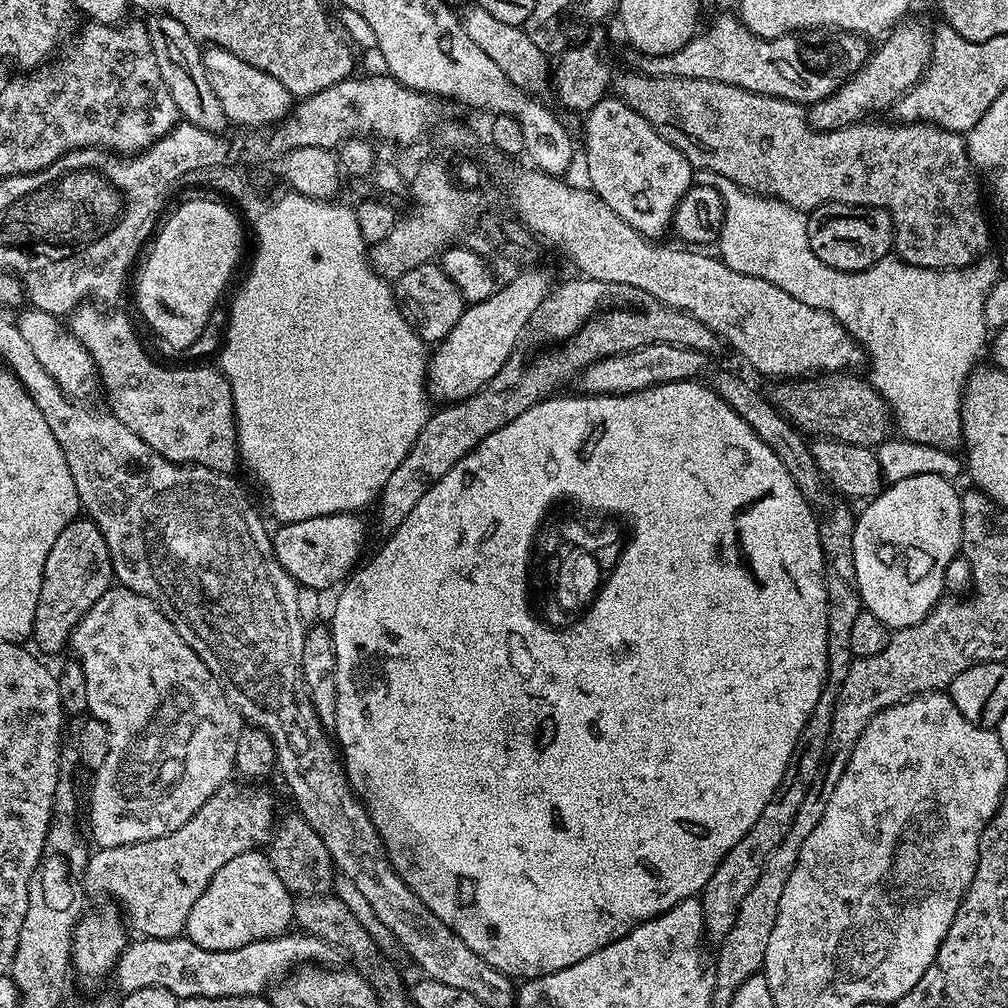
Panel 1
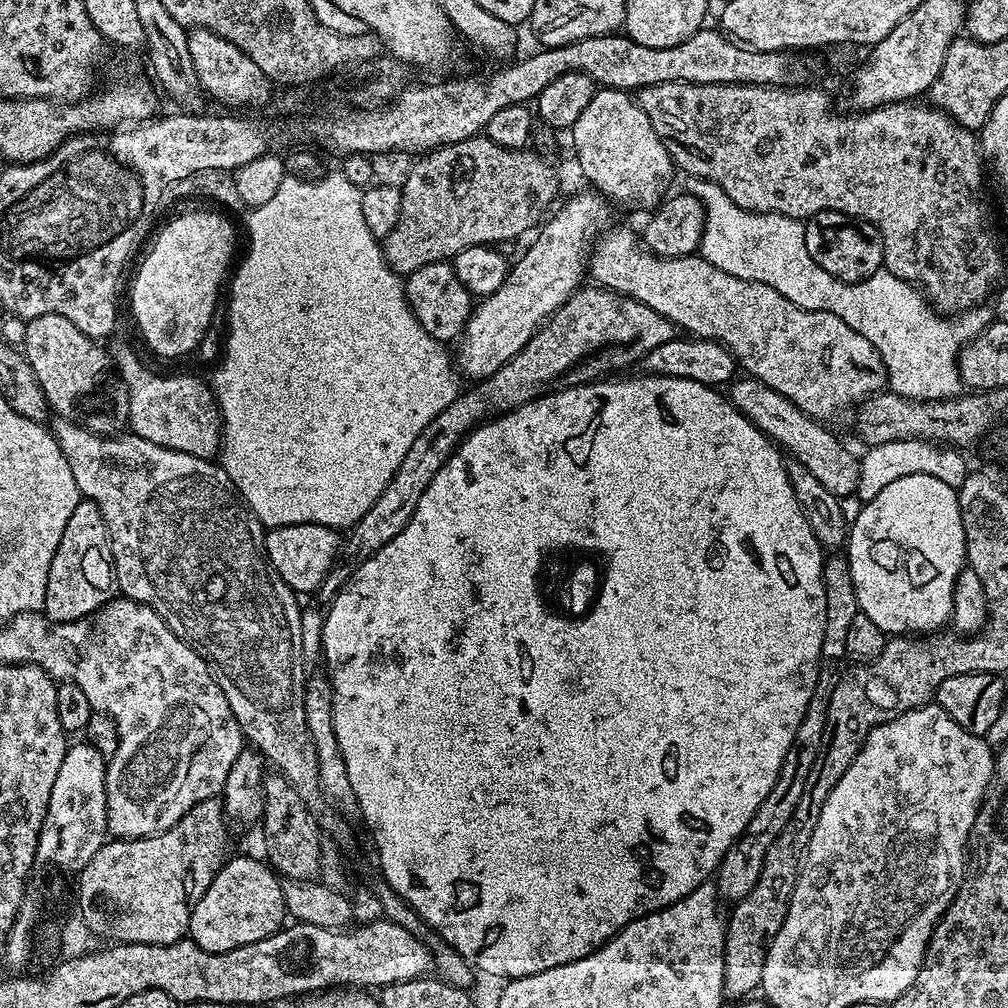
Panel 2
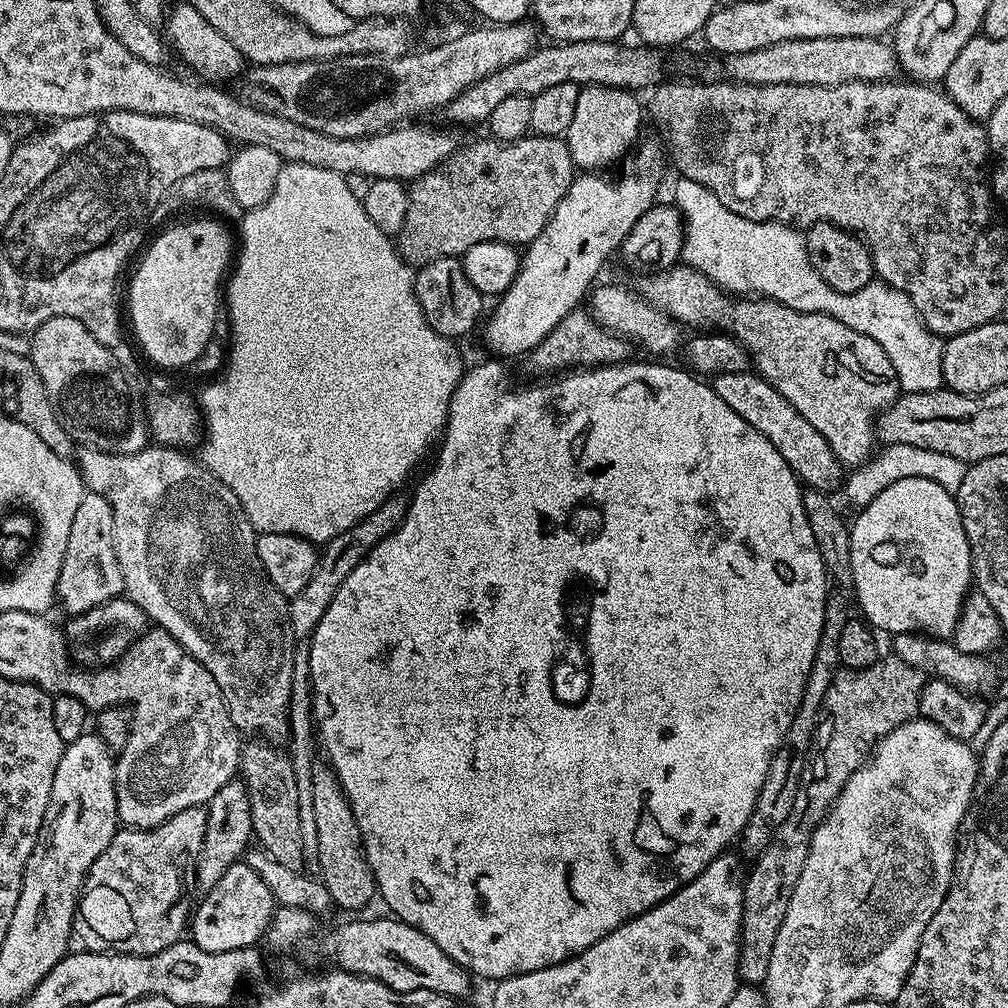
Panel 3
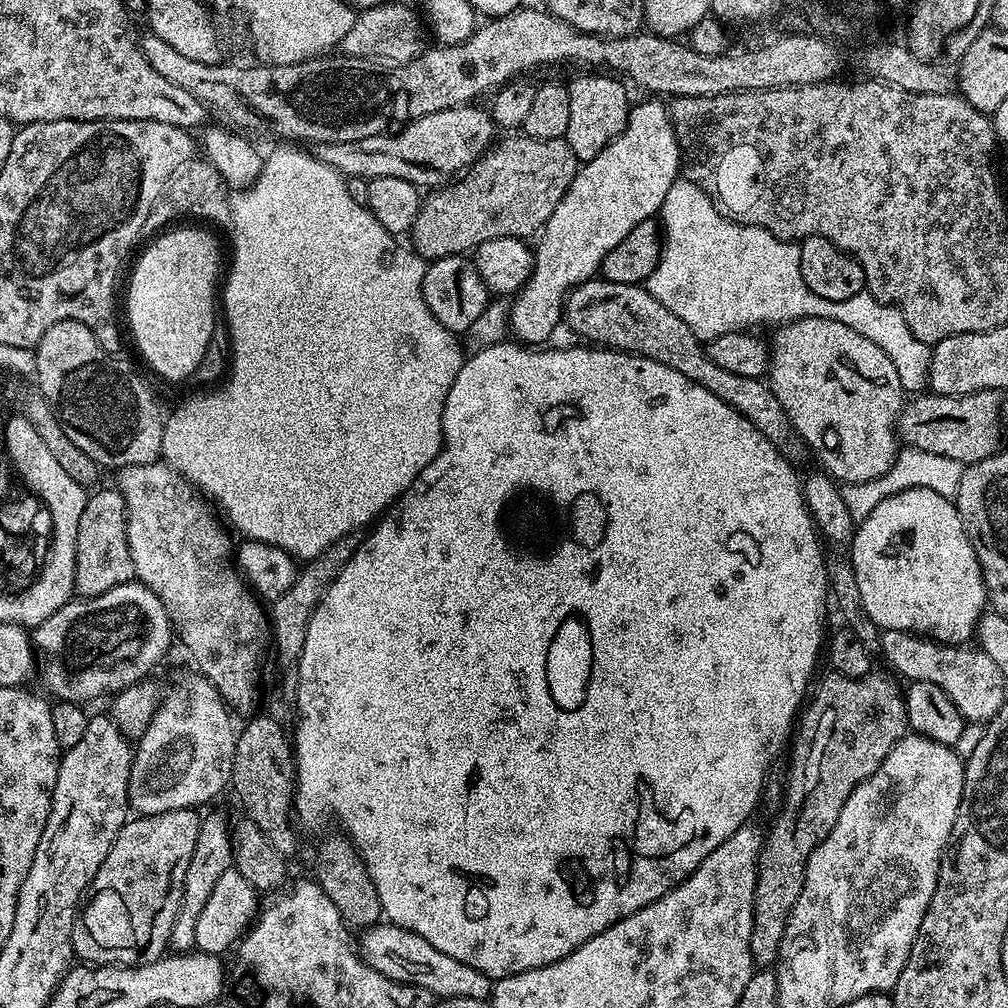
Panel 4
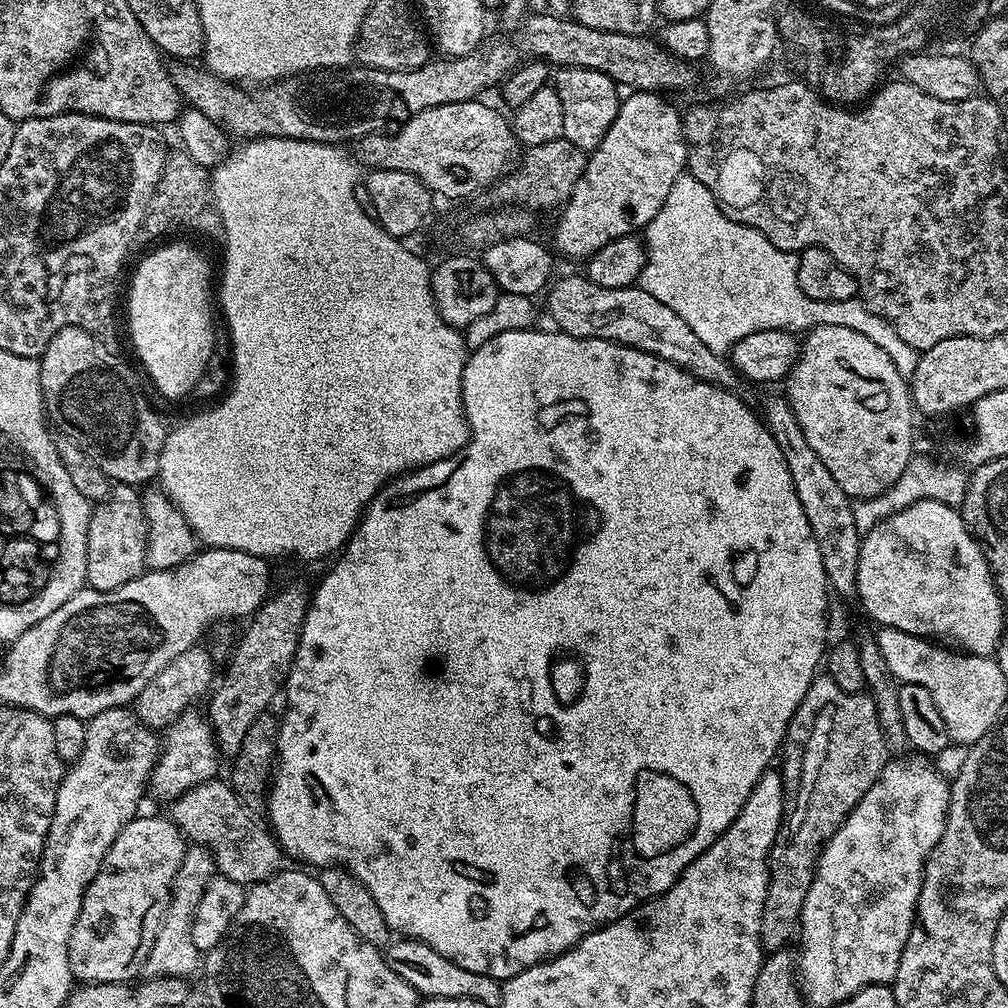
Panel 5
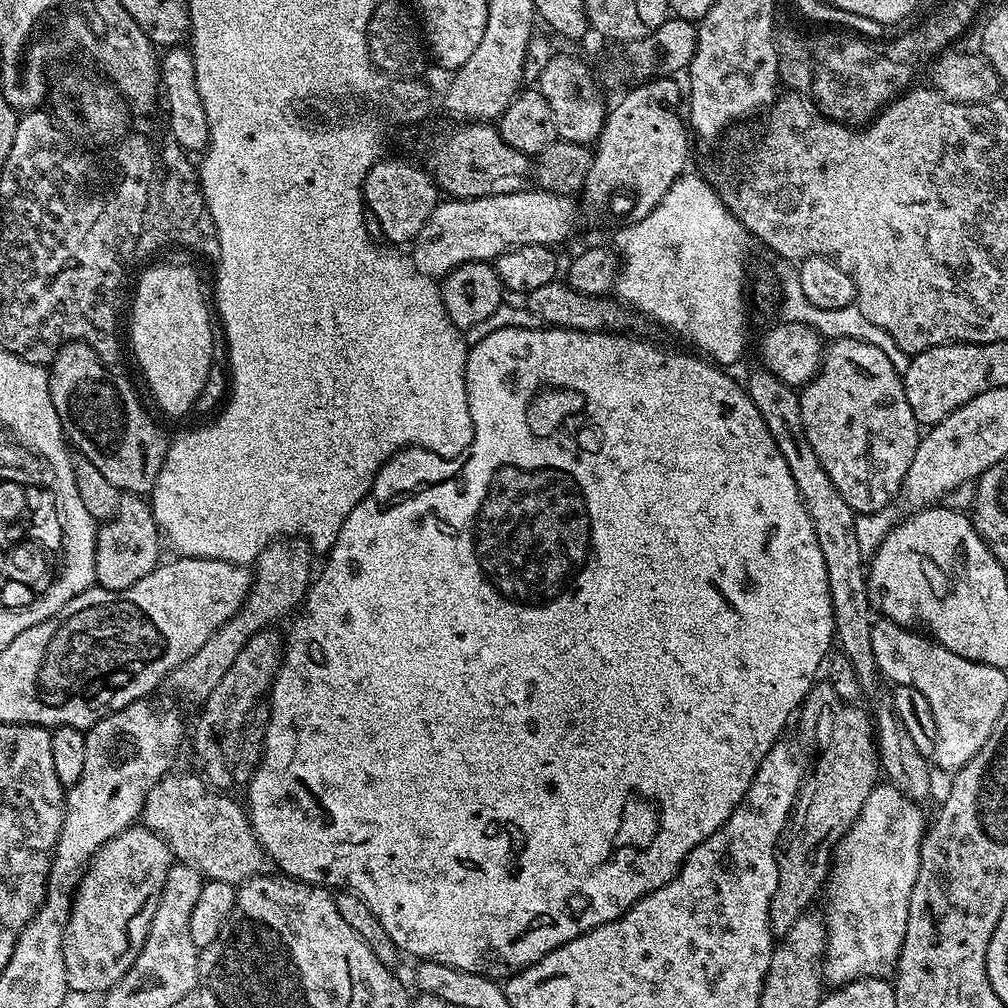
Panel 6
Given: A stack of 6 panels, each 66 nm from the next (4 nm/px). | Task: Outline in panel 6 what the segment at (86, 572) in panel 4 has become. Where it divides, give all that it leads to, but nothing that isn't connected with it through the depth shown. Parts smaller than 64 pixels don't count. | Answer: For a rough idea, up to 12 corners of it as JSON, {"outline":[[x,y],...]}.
{"outline":[[121,495],[96,530],[96,584],[121,592],[161,563],[151,503]]}

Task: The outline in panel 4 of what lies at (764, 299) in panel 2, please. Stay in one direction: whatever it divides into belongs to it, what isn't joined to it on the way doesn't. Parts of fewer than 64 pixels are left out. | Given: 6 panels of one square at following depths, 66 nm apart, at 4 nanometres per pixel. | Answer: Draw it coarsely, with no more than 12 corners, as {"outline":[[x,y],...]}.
{"outline":[[825,316],[770,336],[795,435],[841,485],[896,461],[906,391]]}

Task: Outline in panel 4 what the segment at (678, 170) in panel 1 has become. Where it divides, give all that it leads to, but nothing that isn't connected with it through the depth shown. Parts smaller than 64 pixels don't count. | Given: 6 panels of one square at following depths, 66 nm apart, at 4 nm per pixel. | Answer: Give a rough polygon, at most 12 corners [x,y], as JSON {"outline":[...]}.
{"outline":[[615,75],[566,84],[564,139],[580,162],[624,129],[628,92]]}

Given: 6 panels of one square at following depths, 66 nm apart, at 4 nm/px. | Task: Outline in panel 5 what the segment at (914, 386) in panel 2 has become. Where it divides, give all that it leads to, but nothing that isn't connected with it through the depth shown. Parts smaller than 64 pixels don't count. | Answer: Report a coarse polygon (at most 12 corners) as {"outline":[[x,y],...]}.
{"outline":[[680,176],[643,229],[639,287],[717,354],[850,326],[910,380],[919,352],[859,298]]}

